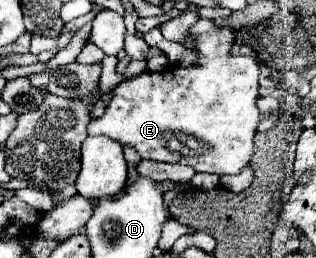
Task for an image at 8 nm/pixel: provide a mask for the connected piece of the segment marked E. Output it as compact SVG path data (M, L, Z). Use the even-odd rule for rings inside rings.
M200 19L194 25L192 37L196 39L196 51L200 53L200 61L196 67L168 67L168 71L162 73L140 73L134 77L124 79L122 83L118 83L112 91L112 99L104 111L104 115L100 119L92 119L88 125L88 135L108 135L114 141L118 141L120 145L128 145L134 147L142 159L152 159L152 161L164 161L164 163L186 163L192 169L196 169L198 173L218 173L218 175L228 175L228 173L240 173L252 157L254 151L254 135L256 135L256 125L260 121L260 113L256 107L256 99L258 99L258 63L252 57L242 57L242 55L230 55L230 47L234 45L234 31L230 29L218 29L210 19Z

